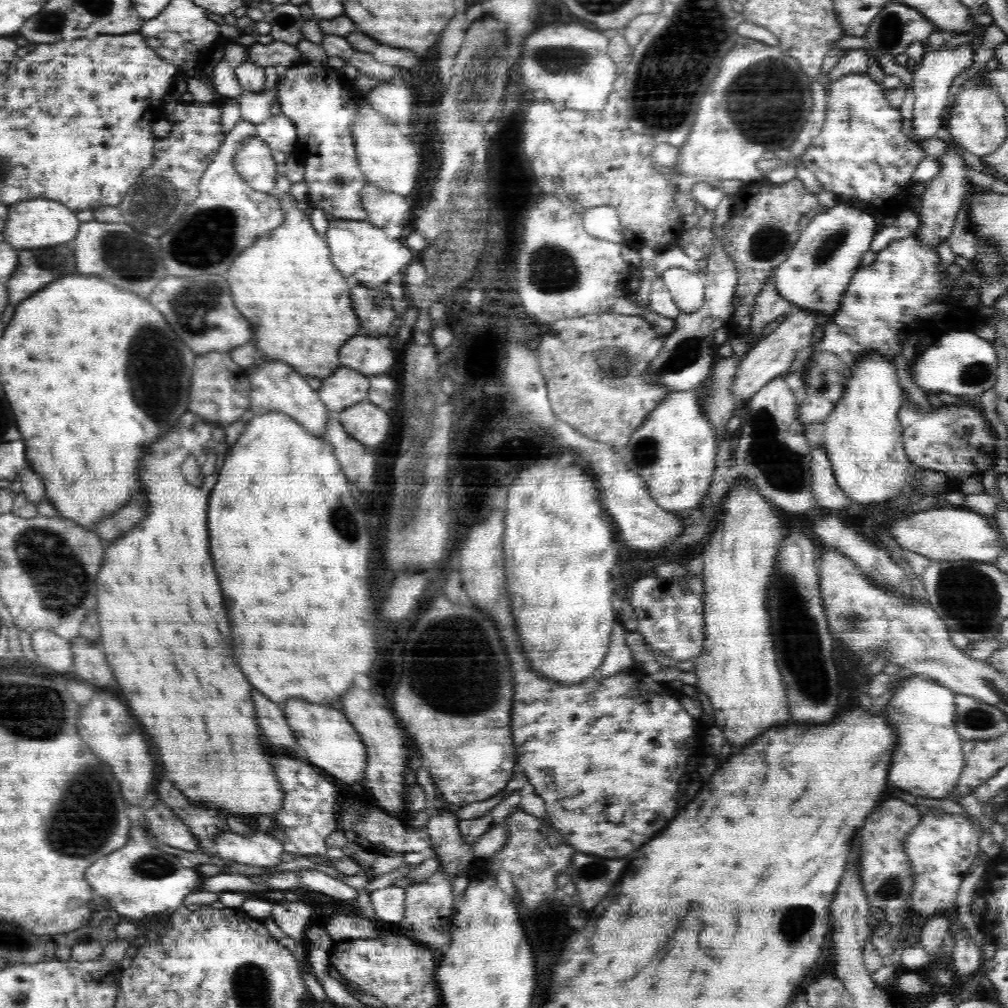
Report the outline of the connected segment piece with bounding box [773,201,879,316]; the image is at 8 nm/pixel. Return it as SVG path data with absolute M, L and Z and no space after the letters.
M838 201L834 207L816 212L803 228L785 262L774 270L777 292L802 310L834 316L846 288L860 268L864 252L870 250L878 227L868 210L856 208L847 201Z

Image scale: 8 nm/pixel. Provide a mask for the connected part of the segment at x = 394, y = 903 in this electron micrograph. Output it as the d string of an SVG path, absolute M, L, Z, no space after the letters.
M390 886L389 888L382 888L369 893L371 898L372 906L376 912L376 916L388 923L401 923L402 917L400 914L404 910L405 906L405 889L398 888L398 886Z

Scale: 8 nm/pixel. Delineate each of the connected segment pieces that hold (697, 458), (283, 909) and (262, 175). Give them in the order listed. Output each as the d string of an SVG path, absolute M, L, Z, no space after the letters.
M687 391L671 392L668 393L659 403L658 408L654 408L650 414L646 415L644 422L631 434L628 444L622 448L622 450L617 451L618 456L625 462L625 465L636 471L649 486L649 493L652 495L652 499L656 501L656 504L662 507L664 510L672 512L684 512L688 513L690 510L694 510L702 504L704 498L708 494L710 483L713 479L713 474L716 468L716 451L718 448L717 438L713 429L713 424L708 420L705 412L704 406L700 405L699 400L696 399L694 394Z
M302 900L273 902L271 918L285 932L302 945L306 928L313 922L318 914L314 906Z
M250 137L241 142L237 153L233 158L233 167L240 173L240 176L255 191L275 193L276 161L272 157L270 145L262 139Z

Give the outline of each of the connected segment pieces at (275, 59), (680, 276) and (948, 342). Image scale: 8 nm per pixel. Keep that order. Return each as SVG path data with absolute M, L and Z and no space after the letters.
M281 40L270 42L270 44L256 42L248 47L248 60L264 68L276 65L289 68L301 59L297 46L286 44Z
M672 267L661 275L661 280L682 313L694 313L703 306L706 280L700 278L700 272Z
M962 328L962 332L945 332L938 336L935 343L918 354L912 368L915 386L926 394L952 394L960 398L978 399L986 390L996 384L998 357L991 342L974 334L972 328Z

